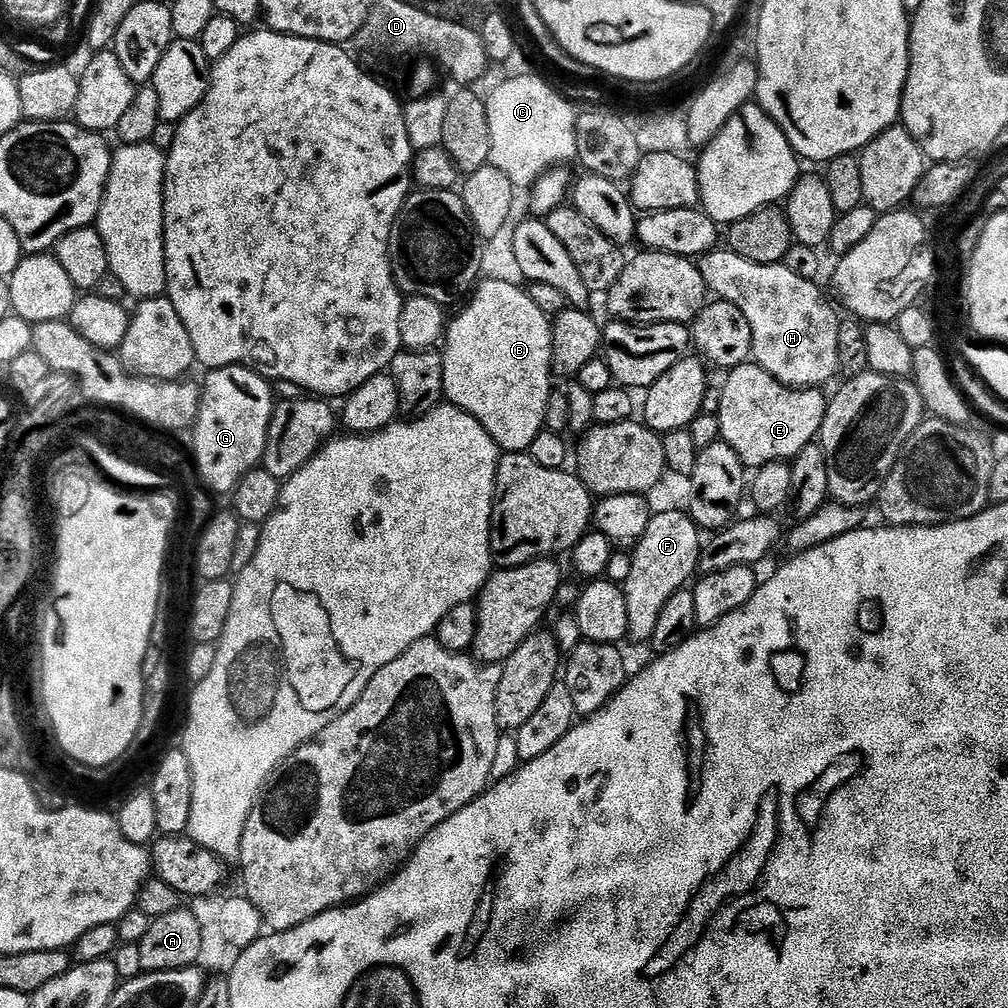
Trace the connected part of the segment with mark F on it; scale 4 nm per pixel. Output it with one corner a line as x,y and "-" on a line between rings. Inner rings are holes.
683,509
652,516
646,534
632,550
630,574
622,584
630,640
644,643
651,641
654,627
658,624
658,615
670,596
685,587
691,581
690,576
697,573
702,547
699,535
700,529

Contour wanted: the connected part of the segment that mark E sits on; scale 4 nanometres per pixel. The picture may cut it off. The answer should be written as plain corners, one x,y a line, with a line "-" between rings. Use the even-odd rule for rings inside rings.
754,362
739,364
727,376
728,381
720,392
720,435
733,448
734,453
738,454
745,469
757,470
766,463
791,461
805,446
819,437
828,406
828,400
820,388
788,388
770,374
766,374
766,370
762,370

